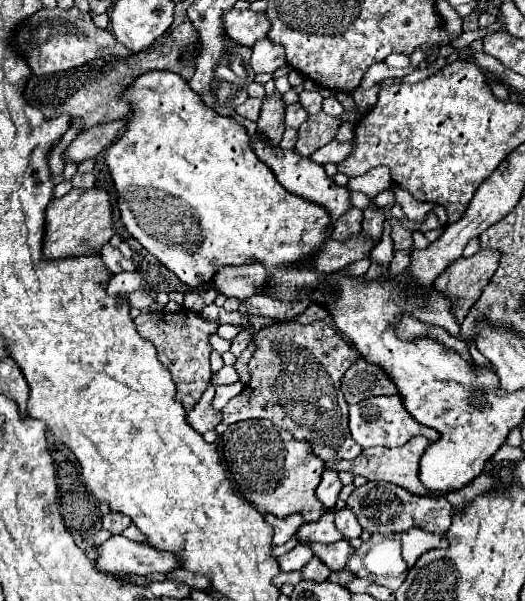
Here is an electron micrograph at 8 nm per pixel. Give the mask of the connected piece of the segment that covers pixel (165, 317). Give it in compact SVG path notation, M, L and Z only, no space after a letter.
M182 309L178 313L140 313L136 319L136 331L154 343L154 347L158 349L160 361L162 365L170 371L174 383L176 383L176 399L180 399L180 403L184 405L184 409L192 409L194 403L202 397L202 393L208 387L208 381L212 377L210 371L210 343L208 343L208 335L216 331L218 323L206 321L202 319L198 313Z

